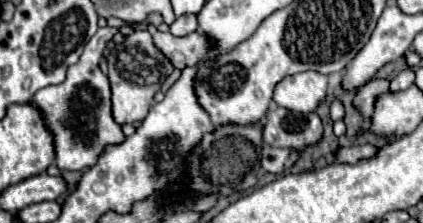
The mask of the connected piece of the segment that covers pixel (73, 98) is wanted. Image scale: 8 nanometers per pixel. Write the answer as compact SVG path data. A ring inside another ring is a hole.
M110 26L98 28L94 38L86 44L78 64L70 66L66 80L58 86L48 86L38 90L32 100L42 110L46 126L54 134L56 164L60 170L86 170L96 164L106 144L118 144L124 140L120 126L112 118L108 78L98 68L102 52L116 32L118 28L110 28Z

